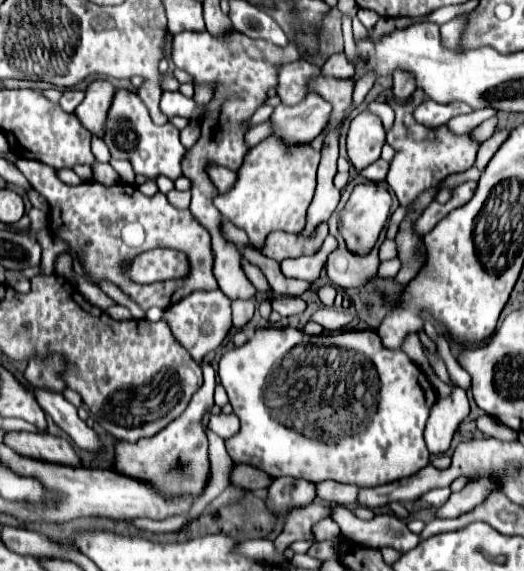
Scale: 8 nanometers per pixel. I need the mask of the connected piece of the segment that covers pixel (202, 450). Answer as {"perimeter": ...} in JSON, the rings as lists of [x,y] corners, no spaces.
{"perimeter":[[[200,361],[200,367],[204,371],[204,385],[194,393],[188,409],[176,419],[172,421],[172,425],[168,425],[164,431],[160,431],[158,435],[150,437],[150,439],[140,439],[136,443],[118,443],[116,445],[116,457],[114,457],[114,467],[116,471],[130,475],[130,477],[138,477],[144,479],[152,485],[156,485],[156,489],[160,489],[166,495],[176,495],[176,493],[192,493],[192,495],[200,495],[206,481],[208,481],[208,441],[202,429],[202,415],[206,413],[206,407],[212,405],[212,395],[214,395],[214,369],[210,363]]]}

